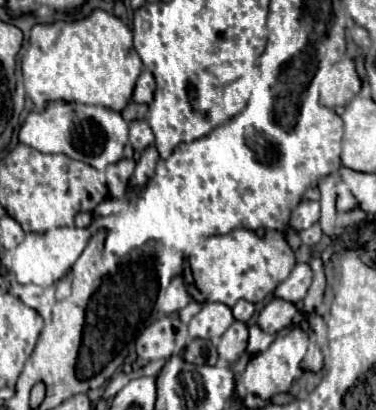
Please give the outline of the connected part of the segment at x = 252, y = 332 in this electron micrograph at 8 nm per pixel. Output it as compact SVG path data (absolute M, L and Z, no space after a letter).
M257 324L249 326L249 346L247 346L247 356L265 350L271 342L273 342L273 336L271 336L271 334L267 334L265 330L261 330Z

